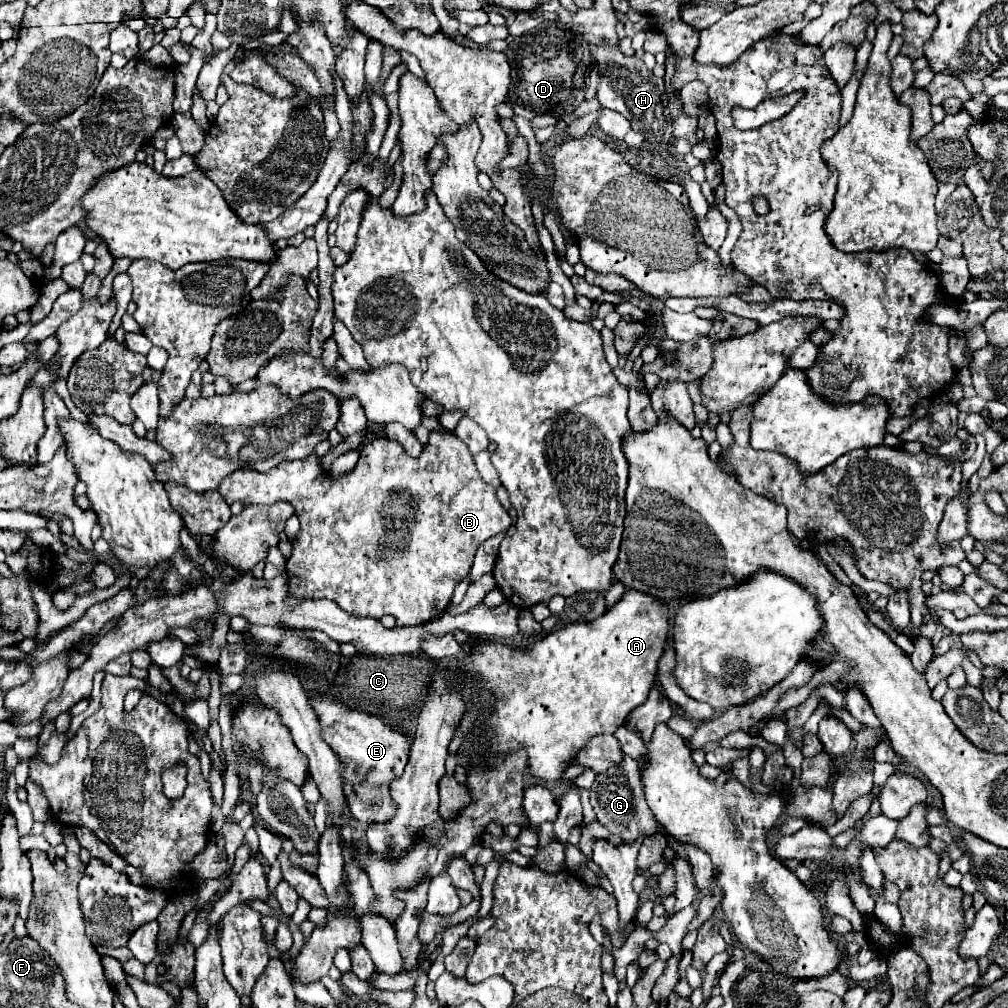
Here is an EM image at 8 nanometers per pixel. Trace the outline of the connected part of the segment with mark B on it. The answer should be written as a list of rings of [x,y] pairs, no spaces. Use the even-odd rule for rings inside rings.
[[[438,428],[430,432],[430,440],[424,446],[422,454],[418,458],[410,458],[404,448],[390,438],[376,438],[368,444],[364,444],[360,448],[360,460],[356,464],[356,468],[348,474],[344,474],[342,478],[332,478],[330,474],[326,474],[320,468],[320,458],[316,454],[312,454],[310,458],[304,458],[302,462],[282,462],[276,468],[272,468],[270,472],[258,472],[258,470],[236,470],[234,474],[230,474],[226,478],[226,482],[222,482],[222,486],[218,488],[218,492],[222,494],[222,498],[232,504],[236,500],[246,502],[246,504],[262,504],[272,505],[279,501],[290,502],[296,508],[296,514],[300,518],[300,530],[296,534],[296,540],[292,542],[292,556],[286,562],[286,576],[288,576],[288,602],[290,606],[298,606],[304,600],[316,600],[316,598],[328,598],[332,602],[336,602],[342,610],[350,612],[350,614],[358,614],[358,616],[370,616],[370,618],[382,618],[384,614],[392,614],[396,618],[396,626],[416,626],[418,622],[428,622],[430,618],[438,618],[438,614],[442,614],[446,610],[446,606],[450,604],[452,592],[456,588],[456,584],[460,580],[464,580],[470,572],[470,566],[474,562],[474,554],[478,550],[478,546],[488,540],[490,536],[496,536],[500,532],[506,532],[512,526],[512,518],[508,514],[508,510],[498,502],[496,498],[496,488],[486,484],[474,464],[474,458],[470,454],[468,448],[464,448],[464,442],[458,440],[458,436],[452,430],[446,428]],[[388,532],[406,532],[408,534],[408,542],[404,544],[404,550],[394,550],[394,554],[390,554],[390,548],[386,548],[386,534]]]

